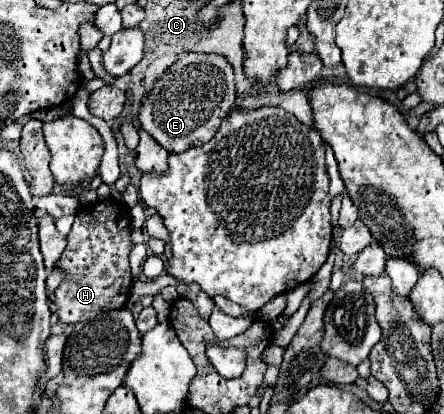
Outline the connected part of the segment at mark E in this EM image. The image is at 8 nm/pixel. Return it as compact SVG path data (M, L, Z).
M187 52L165 72L155 88L147 94L139 110L141 128L149 132L167 152L185 152L187 148L209 142L219 130L221 120L235 106L235 72L231 62L221 54Z

